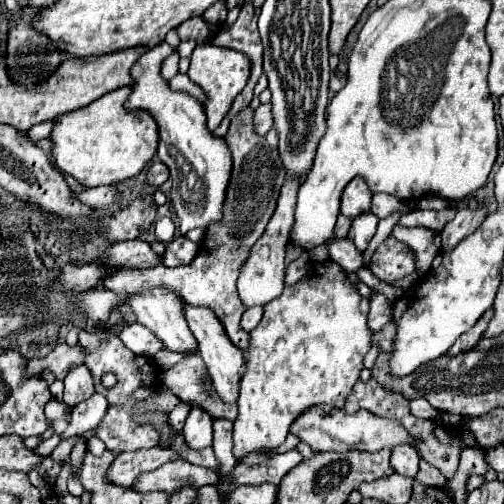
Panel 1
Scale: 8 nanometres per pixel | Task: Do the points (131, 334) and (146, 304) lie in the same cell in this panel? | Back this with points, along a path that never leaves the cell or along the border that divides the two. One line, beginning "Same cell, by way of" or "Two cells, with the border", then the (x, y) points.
Two cells, with the border (137, 321), (155, 334), (163, 343), (163, 349)

